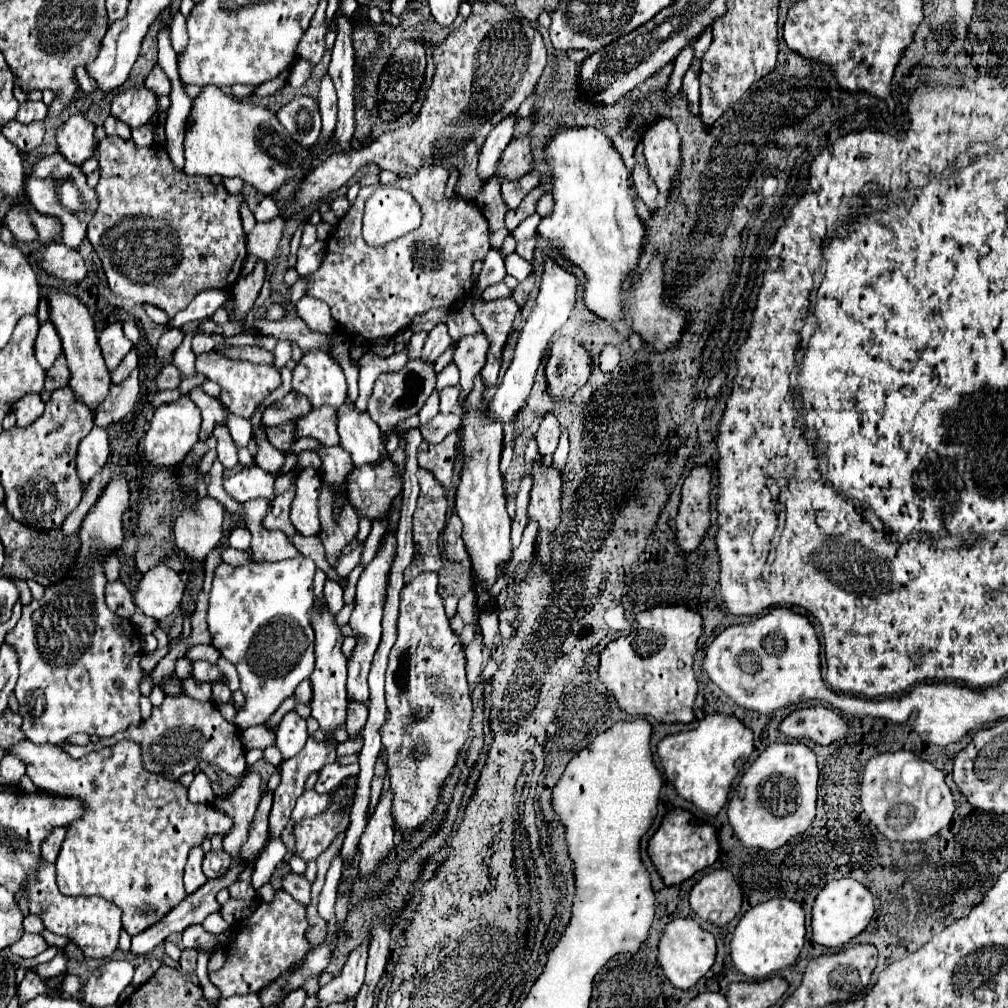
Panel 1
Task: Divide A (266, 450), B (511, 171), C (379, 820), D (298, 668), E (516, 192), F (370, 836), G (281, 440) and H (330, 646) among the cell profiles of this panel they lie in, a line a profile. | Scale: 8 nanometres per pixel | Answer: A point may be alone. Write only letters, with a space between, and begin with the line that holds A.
A
B
C F
D
E
G
H

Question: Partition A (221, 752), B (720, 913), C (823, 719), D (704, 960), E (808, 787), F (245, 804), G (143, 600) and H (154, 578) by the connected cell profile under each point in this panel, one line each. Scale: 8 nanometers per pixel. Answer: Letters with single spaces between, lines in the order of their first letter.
A
B
C
D
E
F
G H

